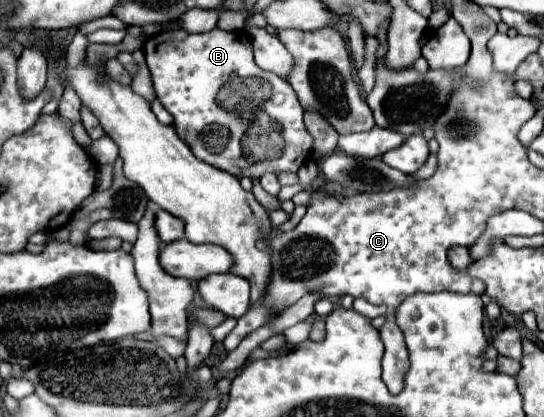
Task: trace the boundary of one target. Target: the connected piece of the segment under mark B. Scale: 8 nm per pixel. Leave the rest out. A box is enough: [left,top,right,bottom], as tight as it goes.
[144,28,312,178]

